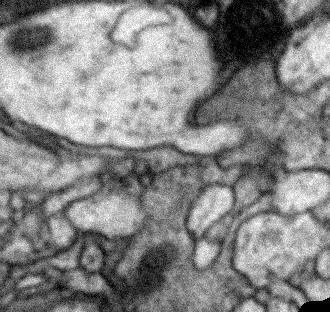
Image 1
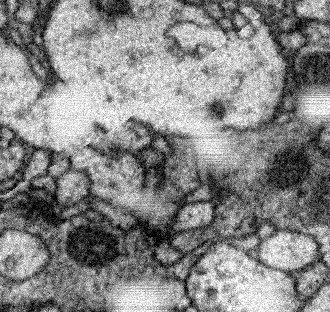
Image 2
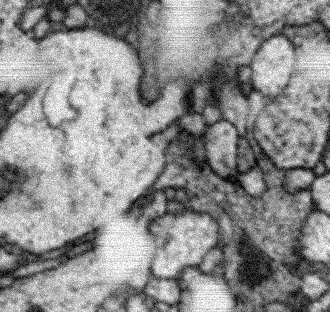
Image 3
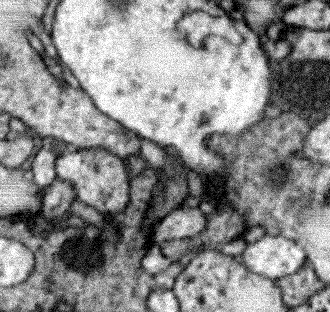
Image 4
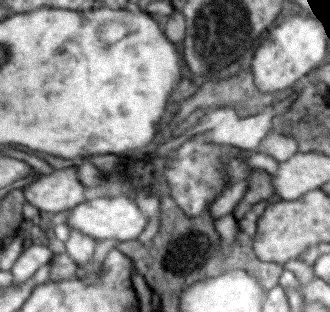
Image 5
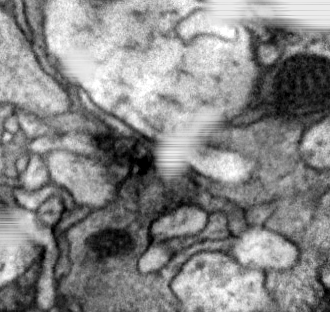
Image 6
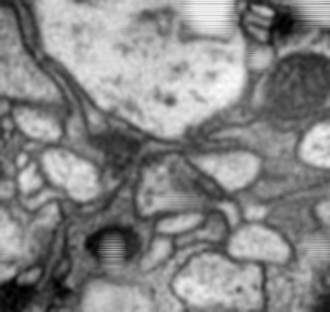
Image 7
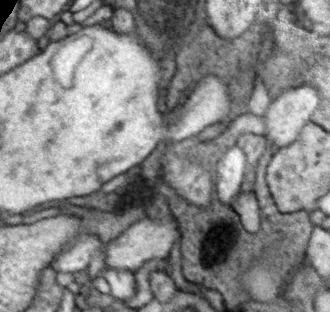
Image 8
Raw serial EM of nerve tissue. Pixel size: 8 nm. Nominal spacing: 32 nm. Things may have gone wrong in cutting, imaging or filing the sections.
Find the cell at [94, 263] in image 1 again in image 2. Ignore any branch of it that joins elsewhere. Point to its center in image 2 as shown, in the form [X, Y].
[73, 187]

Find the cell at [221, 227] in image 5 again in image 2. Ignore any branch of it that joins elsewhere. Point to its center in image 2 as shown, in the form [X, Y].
[164, 253]

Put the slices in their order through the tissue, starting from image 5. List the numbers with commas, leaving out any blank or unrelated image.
5, 7, 8, 6, 1, 3, 4, 2

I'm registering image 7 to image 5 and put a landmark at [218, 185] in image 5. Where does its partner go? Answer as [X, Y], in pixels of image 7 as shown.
[178, 205]

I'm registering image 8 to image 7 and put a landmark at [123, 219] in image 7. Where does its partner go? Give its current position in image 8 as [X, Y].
[201, 223]

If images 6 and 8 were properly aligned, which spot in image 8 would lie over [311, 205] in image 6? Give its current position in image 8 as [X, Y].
[277, 50]

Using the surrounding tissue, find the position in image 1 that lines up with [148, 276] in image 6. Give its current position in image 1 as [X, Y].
[208, 269]

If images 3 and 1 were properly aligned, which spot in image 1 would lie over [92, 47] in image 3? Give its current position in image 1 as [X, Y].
[197, 45]

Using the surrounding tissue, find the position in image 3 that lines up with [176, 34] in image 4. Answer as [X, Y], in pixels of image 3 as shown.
[61, 128]

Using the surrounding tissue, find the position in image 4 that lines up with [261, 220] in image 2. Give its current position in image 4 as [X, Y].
[250, 228]

